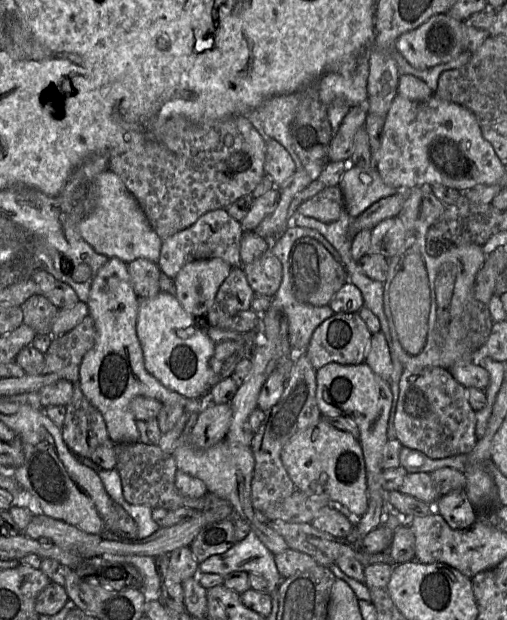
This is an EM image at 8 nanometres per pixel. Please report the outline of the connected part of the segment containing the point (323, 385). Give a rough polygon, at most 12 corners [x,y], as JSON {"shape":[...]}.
{"shape":[[364,362],[317,370],[322,416],[359,429],[368,508],[361,538],[384,520],[382,454],[393,394]]}

